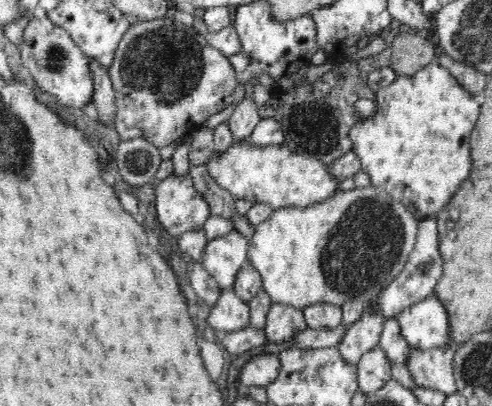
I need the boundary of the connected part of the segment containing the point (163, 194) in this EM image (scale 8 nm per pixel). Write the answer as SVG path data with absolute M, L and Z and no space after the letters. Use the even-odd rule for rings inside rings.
M172 173L163 180L156 181L155 195L155 212L158 222L170 235L177 238L186 231L202 229L211 215L209 204L195 189L193 178L189 174L179 176Z

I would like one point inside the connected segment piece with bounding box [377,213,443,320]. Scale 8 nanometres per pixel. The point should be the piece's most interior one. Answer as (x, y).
(424, 267)

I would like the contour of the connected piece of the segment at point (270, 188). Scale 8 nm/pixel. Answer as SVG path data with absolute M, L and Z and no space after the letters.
M247 139L237 140L224 151L214 151L205 164L209 175L237 199L252 203L268 203L275 209L305 207L328 198L338 191L340 180L331 176L327 165L310 155L292 152L286 146L259 147Z

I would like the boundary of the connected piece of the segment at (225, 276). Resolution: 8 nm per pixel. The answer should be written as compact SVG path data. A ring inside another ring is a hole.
M236 229L228 232L224 238L212 239L206 243L201 261L221 289L229 289L235 283L238 271L247 262L248 247L249 241Z

